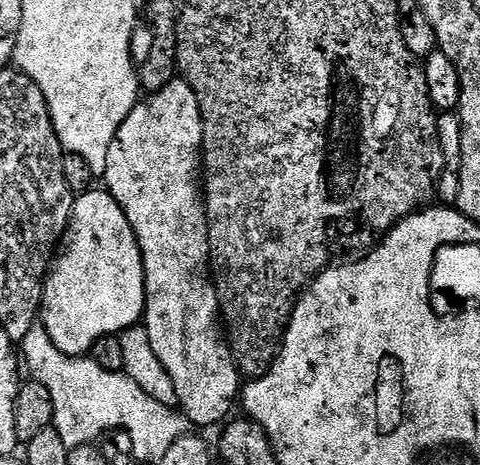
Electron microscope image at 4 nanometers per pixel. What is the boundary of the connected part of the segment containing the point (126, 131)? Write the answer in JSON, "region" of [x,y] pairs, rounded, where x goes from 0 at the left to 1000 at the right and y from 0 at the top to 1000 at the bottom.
{"region":[[[375,170],[348,176],[338,191],[317,194],[304,209],[310,209],[304,217],[302,211],[288,215],[265,256],[256,256],[223,325],[215,357],[217,404],[252,439],[265,480],[285,510],[302,585],[298,705],[310,725],[315,755],[356,811],[375,886],[400,912],[404,905],[410,914],[458,916],[479,895],[485,860],[492,854],[496,860],[506,813],[454,705],[452,628],[444,624],[435,583],[435,477],[427,471],[423,415],[415,404],[423,299],[415,213],[406,213],[406,196],[398,196],[394,181]]]}

